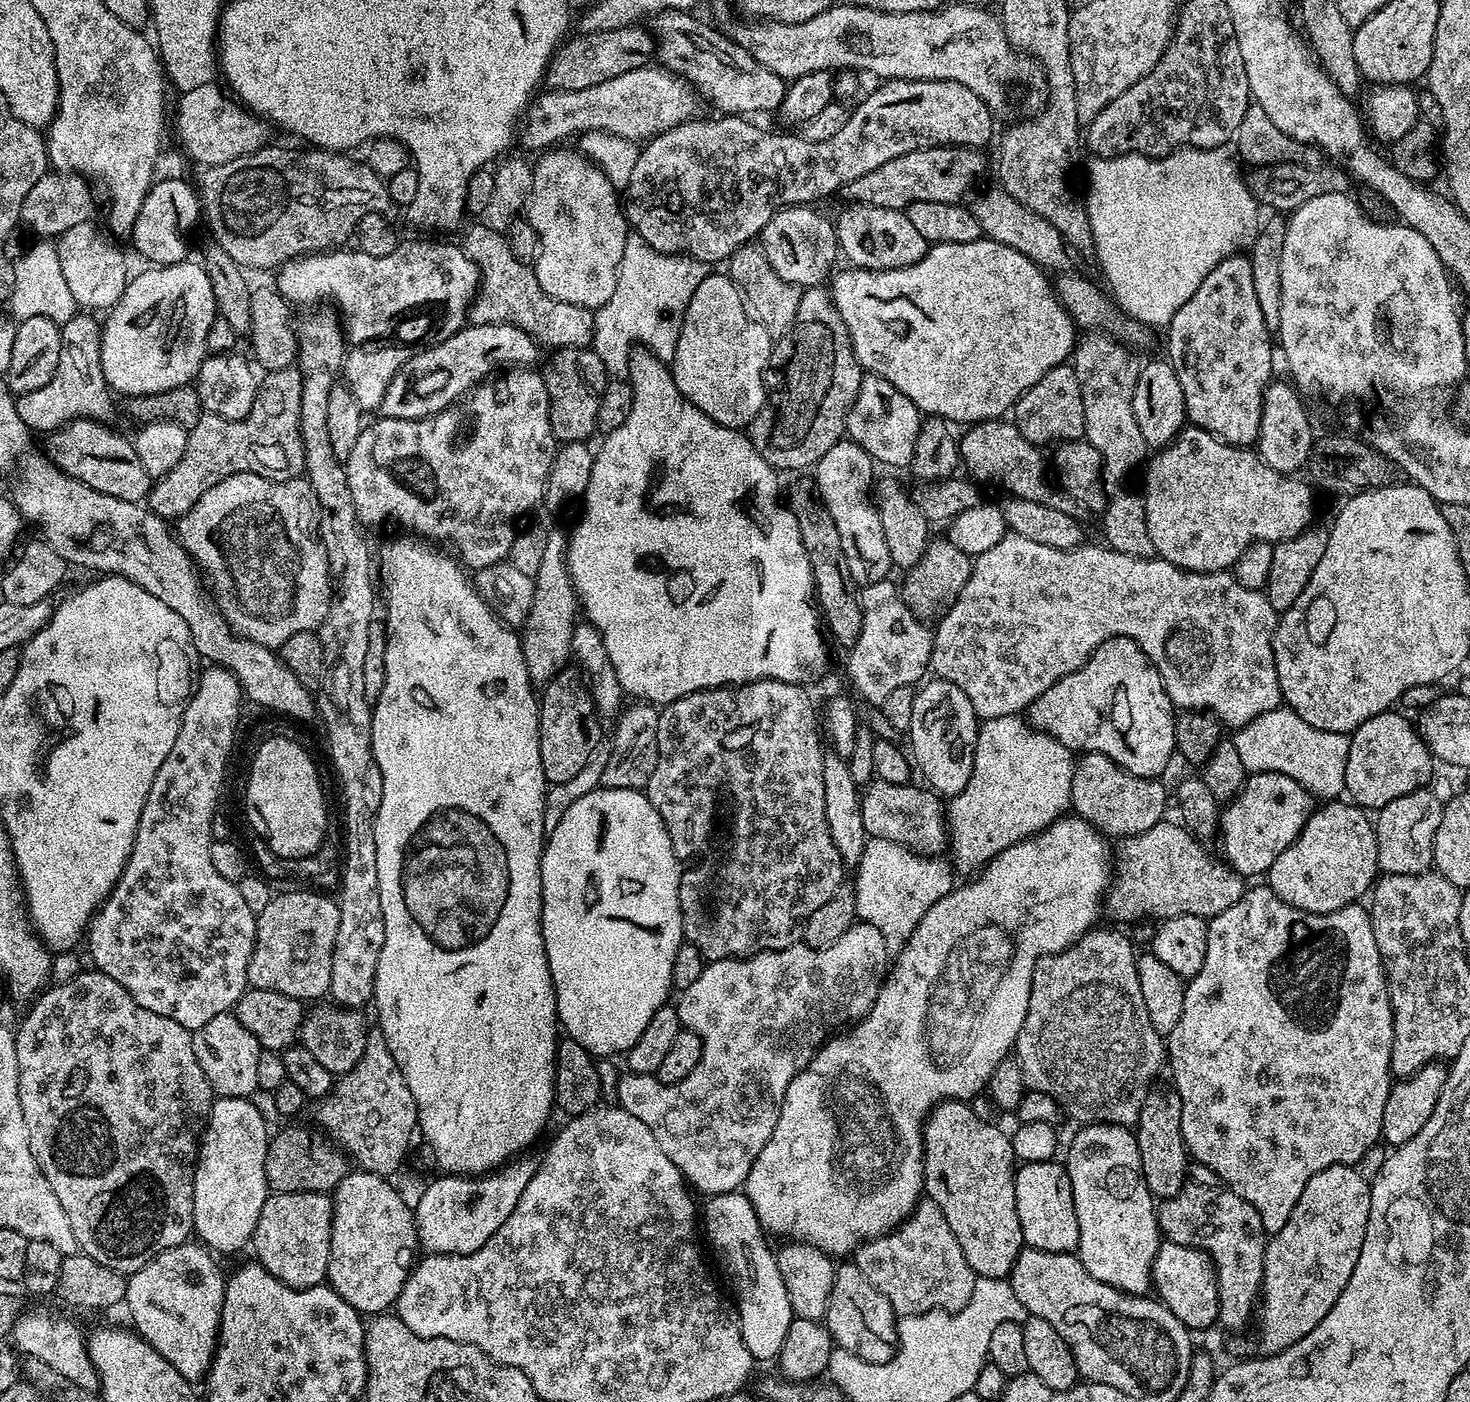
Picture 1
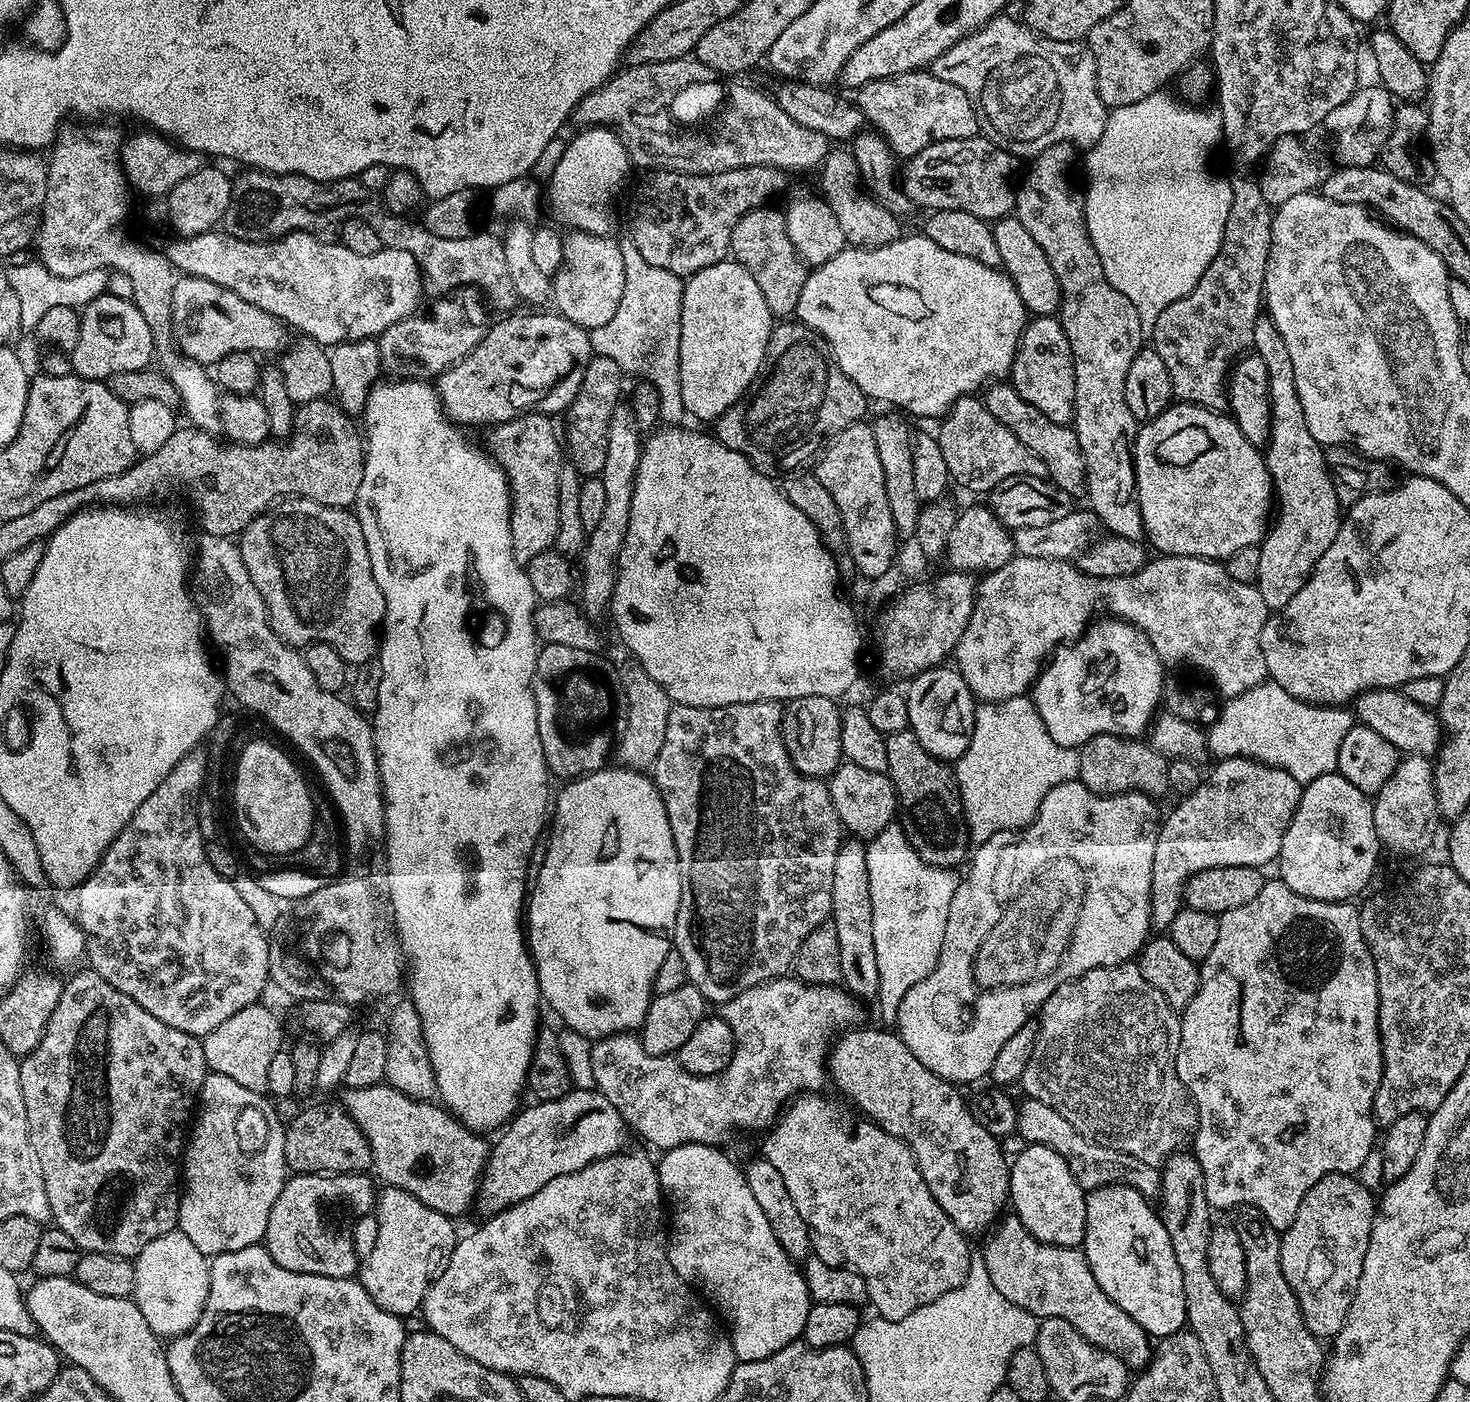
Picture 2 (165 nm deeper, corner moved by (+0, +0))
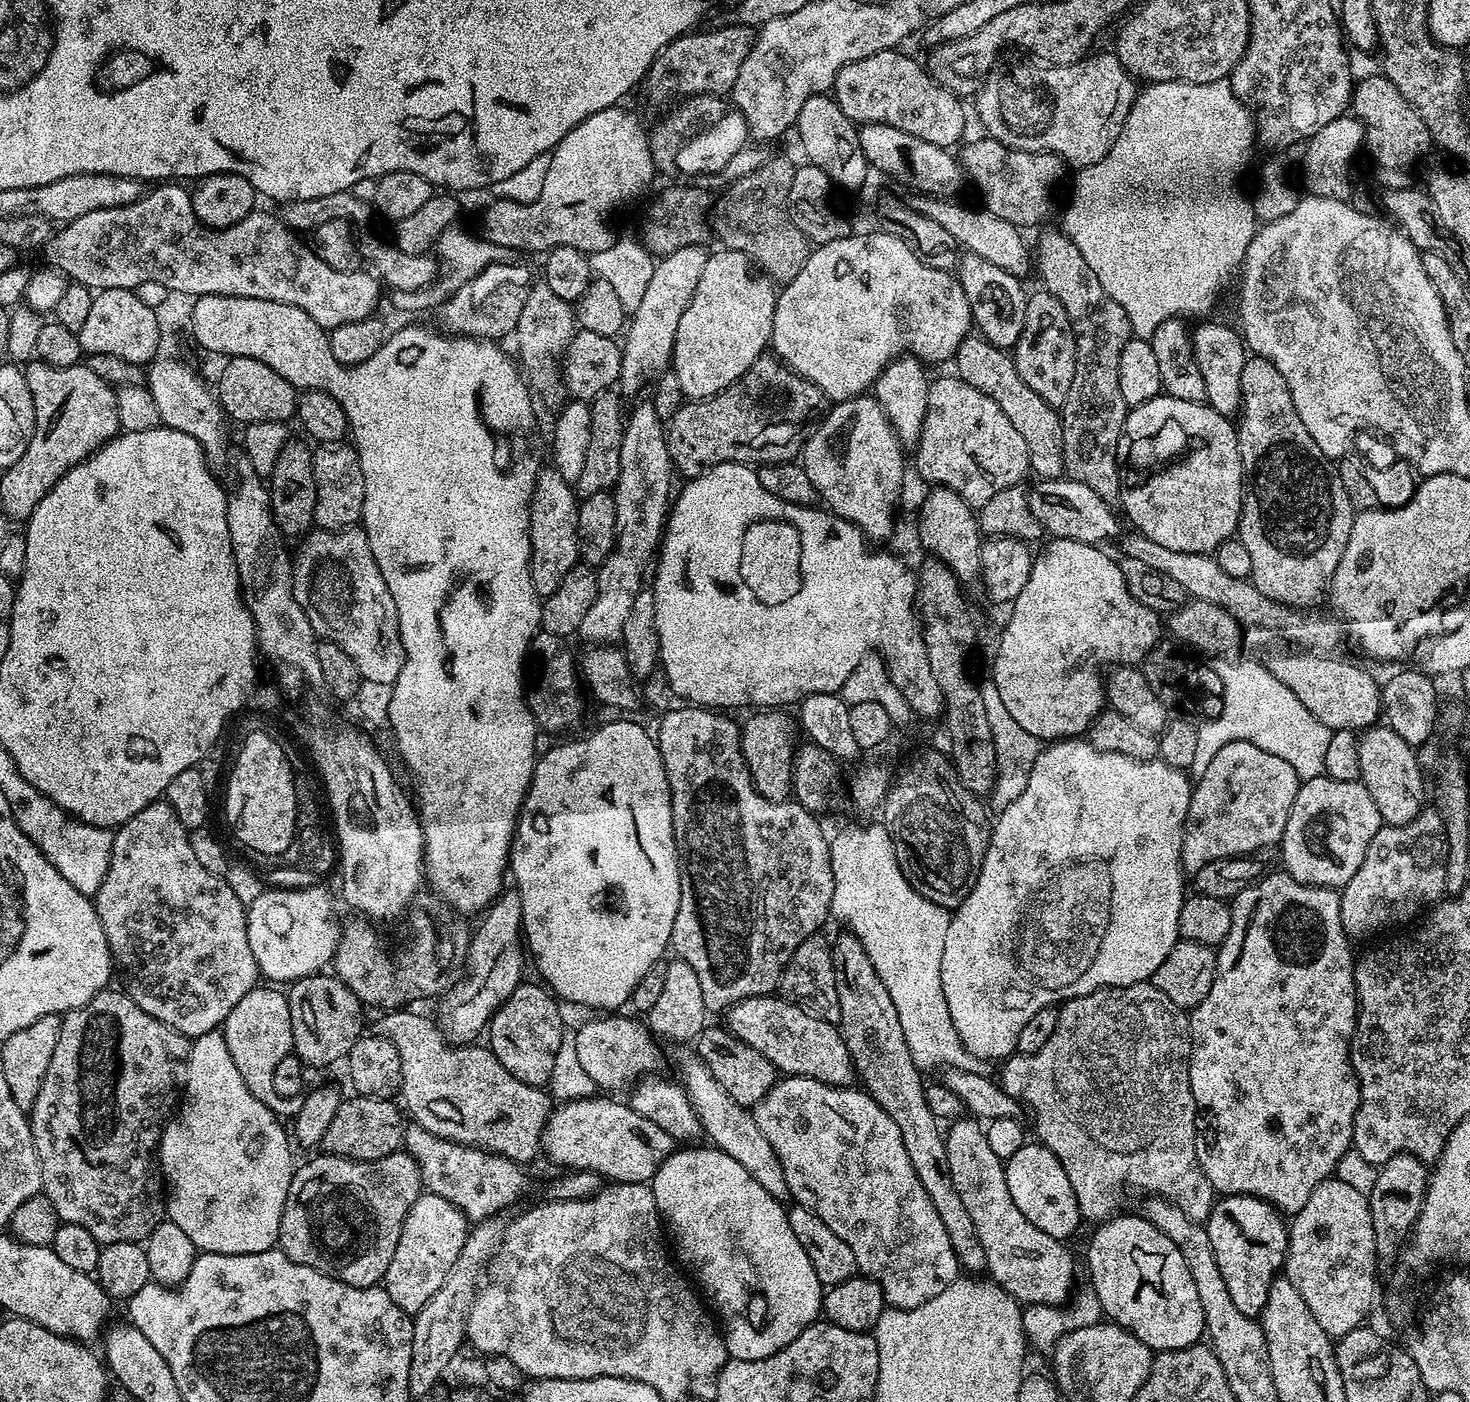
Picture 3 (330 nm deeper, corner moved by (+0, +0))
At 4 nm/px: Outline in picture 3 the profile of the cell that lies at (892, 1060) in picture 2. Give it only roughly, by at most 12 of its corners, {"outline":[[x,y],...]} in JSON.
{"outline":[[779,994],[727,1009],[726,1027],[777,1073],[848,1086],[840,1029]]}

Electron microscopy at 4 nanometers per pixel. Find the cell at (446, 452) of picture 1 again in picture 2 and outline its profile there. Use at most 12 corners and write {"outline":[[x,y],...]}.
{"outline":[[553,417],[495,425],[486,451],[508,475],[521,566],[558,534],[562,440]]}

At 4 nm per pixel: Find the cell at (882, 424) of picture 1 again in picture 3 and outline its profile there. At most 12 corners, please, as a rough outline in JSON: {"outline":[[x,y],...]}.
{"outline":[[932,486],[919,547],[961,585],[980,580],[982,533],[973,505]]}

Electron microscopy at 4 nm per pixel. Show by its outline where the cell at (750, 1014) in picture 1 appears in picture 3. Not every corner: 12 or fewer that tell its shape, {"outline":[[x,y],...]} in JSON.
{"outline":[[604,1014],[575,1029],[578,1057],[612,1094],[655,1073],[641,1021]]}

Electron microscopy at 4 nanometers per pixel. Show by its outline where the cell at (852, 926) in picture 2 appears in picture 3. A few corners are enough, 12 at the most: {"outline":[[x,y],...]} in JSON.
{"outline":[[847,930],[831,945],[863,1091],[902,1130],[961,1269],[986,1250],[946,1162],[941,1121],[898,1010]]}

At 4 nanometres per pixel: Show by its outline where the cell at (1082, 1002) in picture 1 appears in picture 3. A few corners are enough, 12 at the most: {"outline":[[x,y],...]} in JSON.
{"outline":[[1150,982],[1065,1000],[998,1083],[1081,1217],[1129,1184],[1207,1221],[1190,1016]]}

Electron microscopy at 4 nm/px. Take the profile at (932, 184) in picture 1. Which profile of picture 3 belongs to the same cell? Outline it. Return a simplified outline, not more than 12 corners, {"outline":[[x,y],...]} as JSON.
{"outline":[[965,143],[960,167],[983,207],[1043,225],[1060,157]]}

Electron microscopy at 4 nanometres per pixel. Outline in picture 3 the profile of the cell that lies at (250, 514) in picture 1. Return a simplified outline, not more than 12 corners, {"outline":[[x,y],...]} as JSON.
{"outline":[[363,527],[312,530],[292,589],[361,680],[404,665],[398,610]]}

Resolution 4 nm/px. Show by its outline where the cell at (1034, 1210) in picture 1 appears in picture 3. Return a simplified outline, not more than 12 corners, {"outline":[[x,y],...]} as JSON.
{"outline":[[1039,1142],[1006,1160],[1010,1198],[1062,1241],[1082,1224],[1062,1162]]}

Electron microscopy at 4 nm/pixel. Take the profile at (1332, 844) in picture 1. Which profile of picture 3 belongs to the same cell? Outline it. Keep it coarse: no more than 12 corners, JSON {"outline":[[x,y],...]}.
{"outline":[[1360,780],[1303,781],[1283,871],[1343,889],[1381,826]]}

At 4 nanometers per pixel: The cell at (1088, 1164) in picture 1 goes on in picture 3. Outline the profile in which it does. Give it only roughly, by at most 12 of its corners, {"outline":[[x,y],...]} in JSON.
{"outline":[[1143,1215],[1088,1244],[1101,1313],[1153,1353],[1201,1343],[1182,1250]]}

